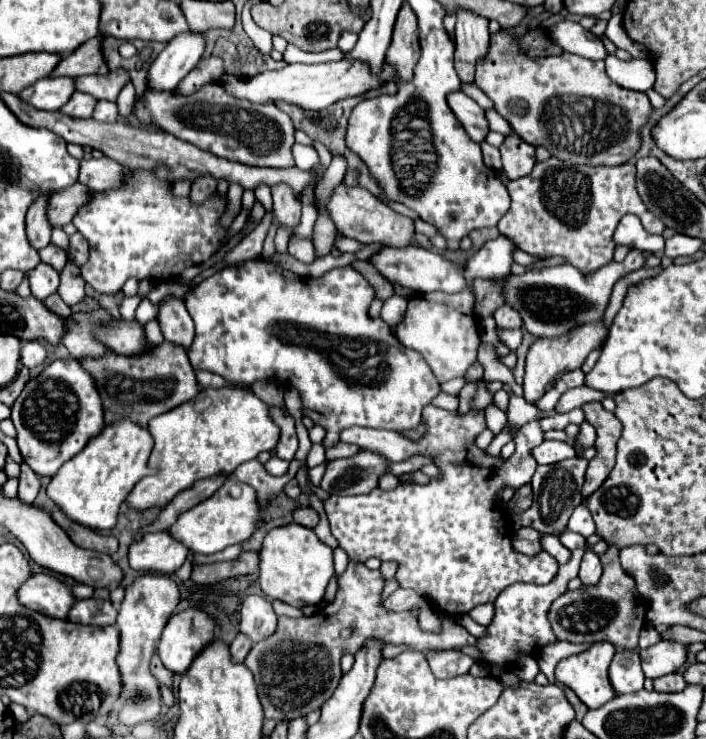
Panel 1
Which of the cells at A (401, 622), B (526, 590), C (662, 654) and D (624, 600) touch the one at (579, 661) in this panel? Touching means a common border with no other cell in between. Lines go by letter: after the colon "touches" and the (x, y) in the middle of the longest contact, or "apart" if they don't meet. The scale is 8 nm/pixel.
A: apart
B: apart
C: apart
D: touches (605, 640)

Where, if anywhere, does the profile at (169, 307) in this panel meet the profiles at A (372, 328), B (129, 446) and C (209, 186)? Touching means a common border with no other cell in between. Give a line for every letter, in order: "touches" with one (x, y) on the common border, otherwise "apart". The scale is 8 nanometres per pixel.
A: touches (193, 322)
B: apart
C: apart

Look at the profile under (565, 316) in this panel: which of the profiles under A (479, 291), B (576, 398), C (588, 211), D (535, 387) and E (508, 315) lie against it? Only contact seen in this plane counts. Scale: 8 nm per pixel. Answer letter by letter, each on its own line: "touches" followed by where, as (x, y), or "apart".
A: touches (499, 290)
B: apart
C: touches (587, 272)
D: touches (569, 331)
E: touches (515, 310)

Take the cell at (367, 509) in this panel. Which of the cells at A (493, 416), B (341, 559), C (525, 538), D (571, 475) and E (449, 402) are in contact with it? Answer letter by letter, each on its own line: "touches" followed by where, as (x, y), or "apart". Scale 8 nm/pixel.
A: touches (485, 418)
B: touches (345, 551)
C: touches (521, 552)
D: touches (510, 522)
E: touches (443, 408)

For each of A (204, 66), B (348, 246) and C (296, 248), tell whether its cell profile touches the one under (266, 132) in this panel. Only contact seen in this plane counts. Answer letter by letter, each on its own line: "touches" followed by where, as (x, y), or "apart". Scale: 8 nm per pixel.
A: touches (196, 91)
B: apart
C: apart

